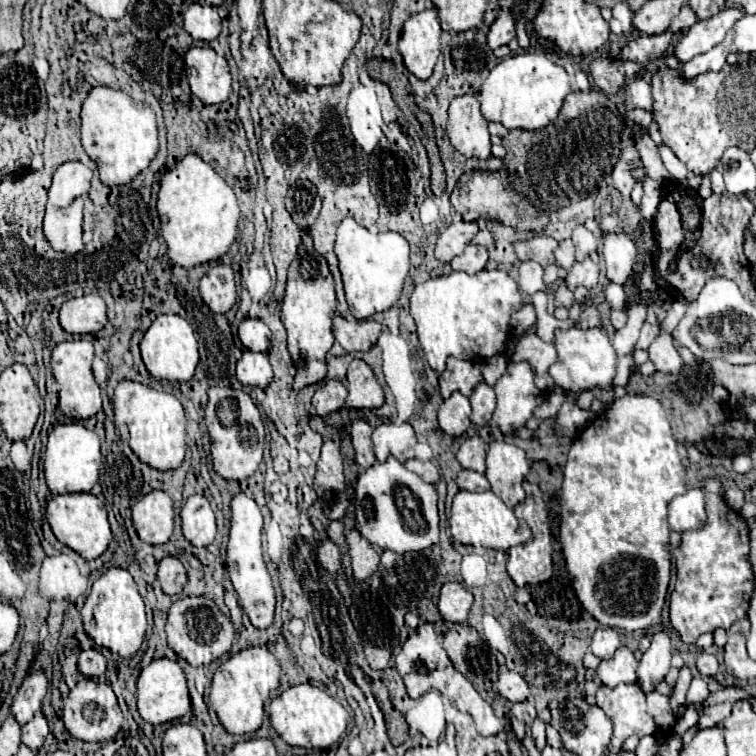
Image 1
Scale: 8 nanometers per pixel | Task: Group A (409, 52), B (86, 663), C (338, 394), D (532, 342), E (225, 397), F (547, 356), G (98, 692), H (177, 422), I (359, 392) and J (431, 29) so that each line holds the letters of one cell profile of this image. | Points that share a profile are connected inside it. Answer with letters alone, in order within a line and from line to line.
A J
B
C
D F
E
G
H
I

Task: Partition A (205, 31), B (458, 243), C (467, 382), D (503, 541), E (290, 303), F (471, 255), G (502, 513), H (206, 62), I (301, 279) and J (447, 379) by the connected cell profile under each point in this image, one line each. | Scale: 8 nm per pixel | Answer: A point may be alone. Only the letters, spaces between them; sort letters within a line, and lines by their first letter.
A
B
C J
D G
E I
F
H

